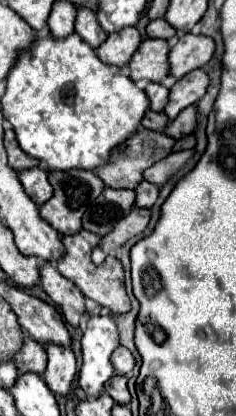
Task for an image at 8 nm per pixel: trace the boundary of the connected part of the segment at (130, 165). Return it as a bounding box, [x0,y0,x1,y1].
[95,128,175,190]

